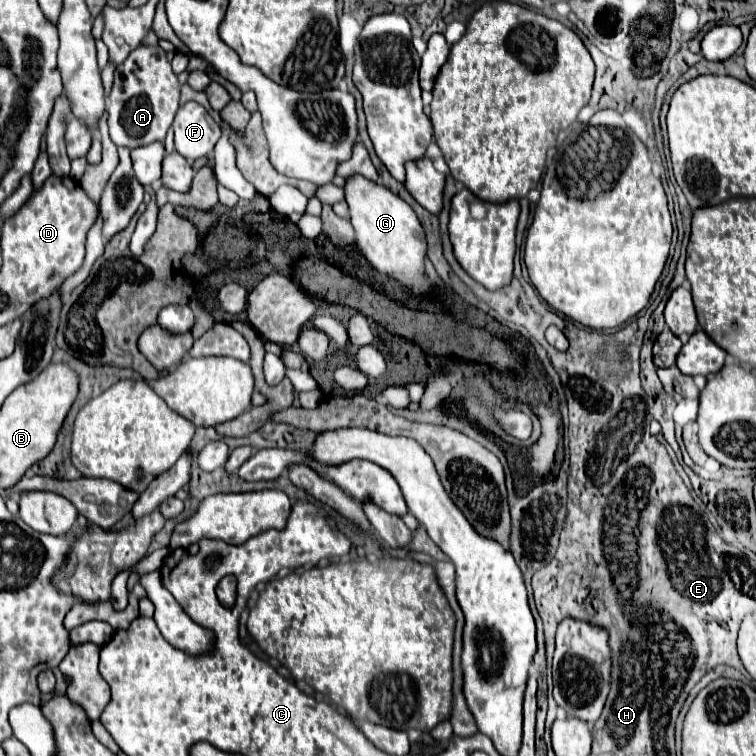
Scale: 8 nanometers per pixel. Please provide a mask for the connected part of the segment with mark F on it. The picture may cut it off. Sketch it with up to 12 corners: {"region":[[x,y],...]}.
{"region":[[198,102],[174,118],[176,150],[190,162],[220,140],[218,124]]}

